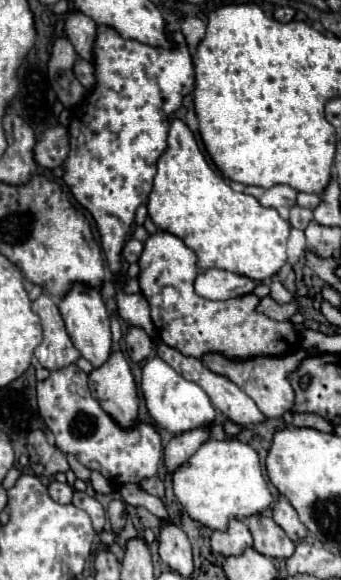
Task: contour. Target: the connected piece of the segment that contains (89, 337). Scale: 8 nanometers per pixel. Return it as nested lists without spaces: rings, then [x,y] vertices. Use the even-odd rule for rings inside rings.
[[[75,284],[69,290],[69,294],[59,302],[59,310],[65,320],[69,338],[73,346],[81,352],[81,356],[89,360],[93,368],[99,368],[103,362],[107,362],[107,358],[111,356],[111,330],[109,330],[109,314],[101,300],[99,290],[85,284]]]

